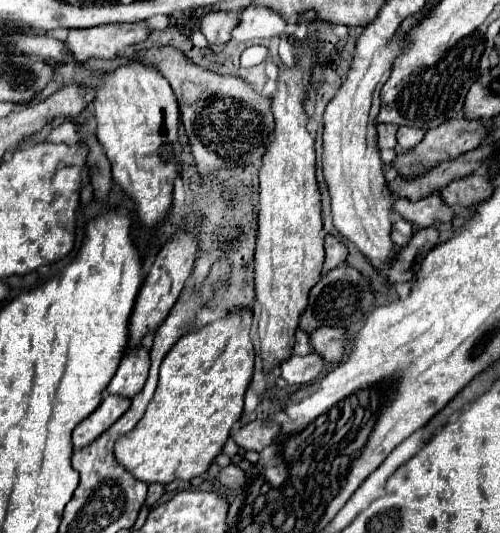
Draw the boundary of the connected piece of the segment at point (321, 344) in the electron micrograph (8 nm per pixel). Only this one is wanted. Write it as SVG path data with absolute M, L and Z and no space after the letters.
M320 327L310 335L314 351L320 353L326 361L338 363L344 357L344 331L332 327Z

